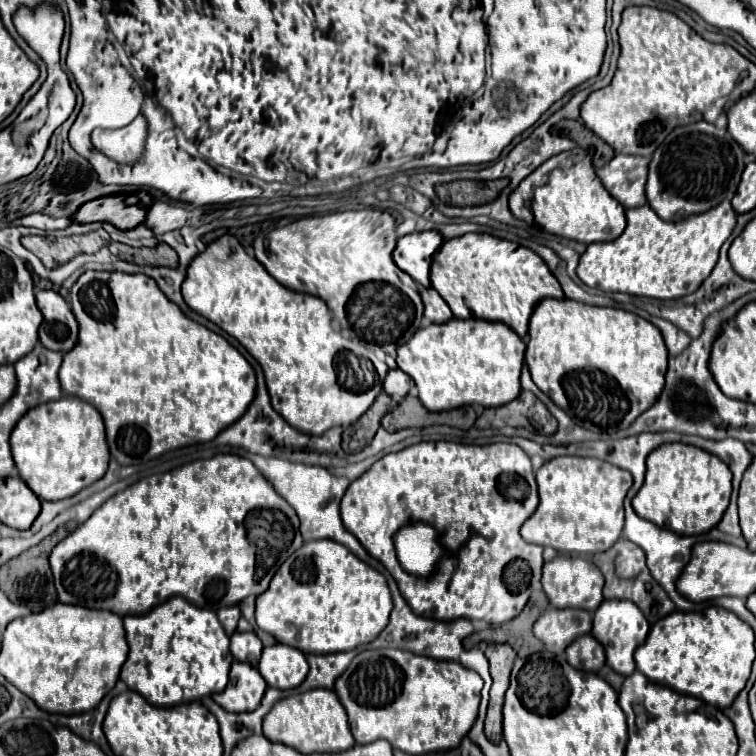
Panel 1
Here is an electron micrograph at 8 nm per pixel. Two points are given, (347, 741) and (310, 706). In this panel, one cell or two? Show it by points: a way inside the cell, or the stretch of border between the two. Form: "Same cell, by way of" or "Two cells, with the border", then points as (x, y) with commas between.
Same cell, by way of (341, 723)

